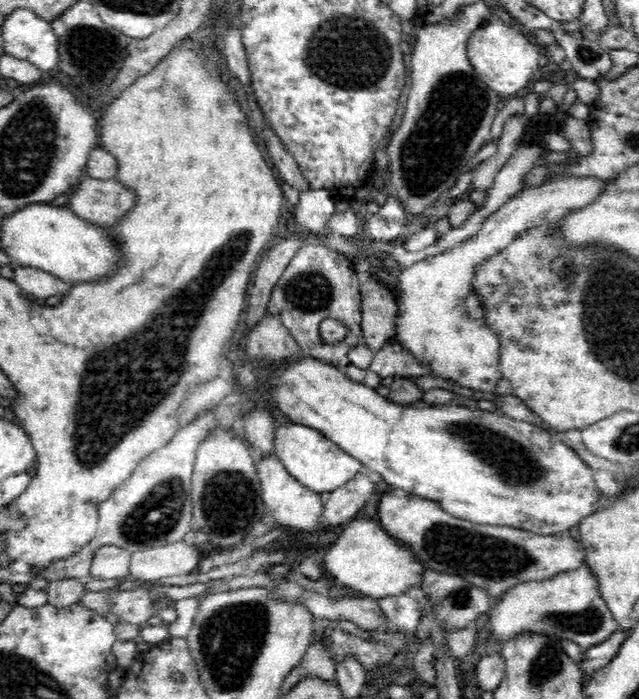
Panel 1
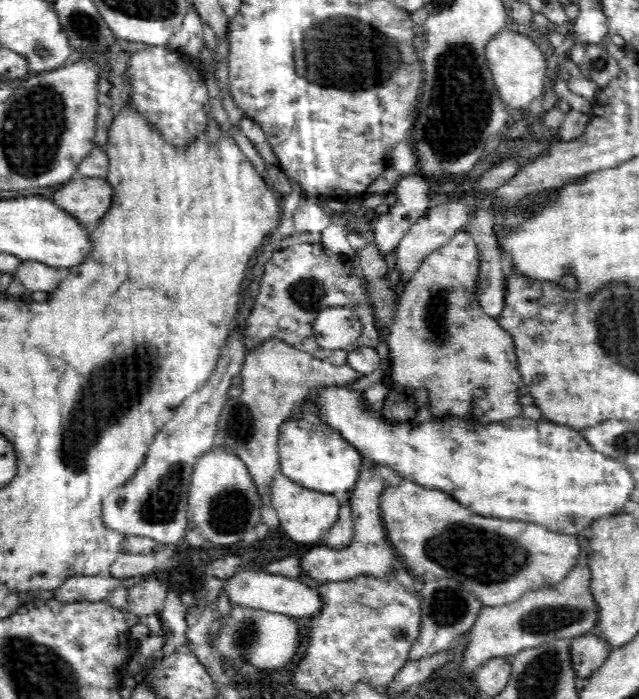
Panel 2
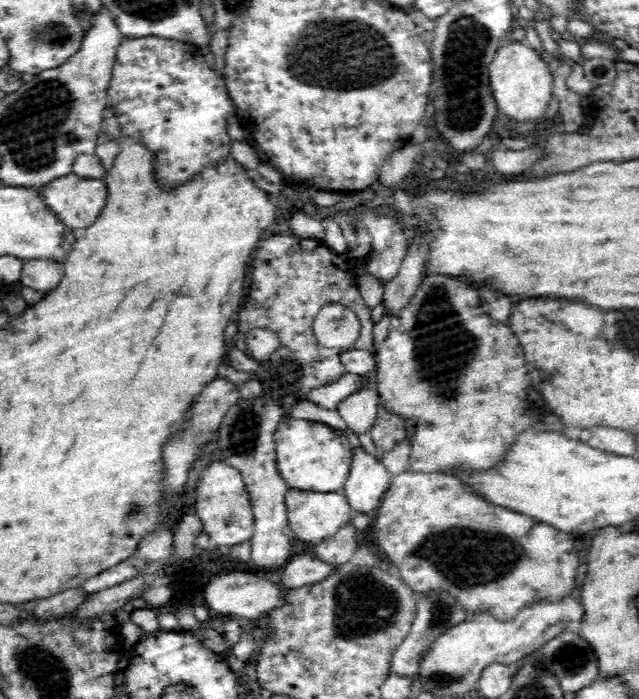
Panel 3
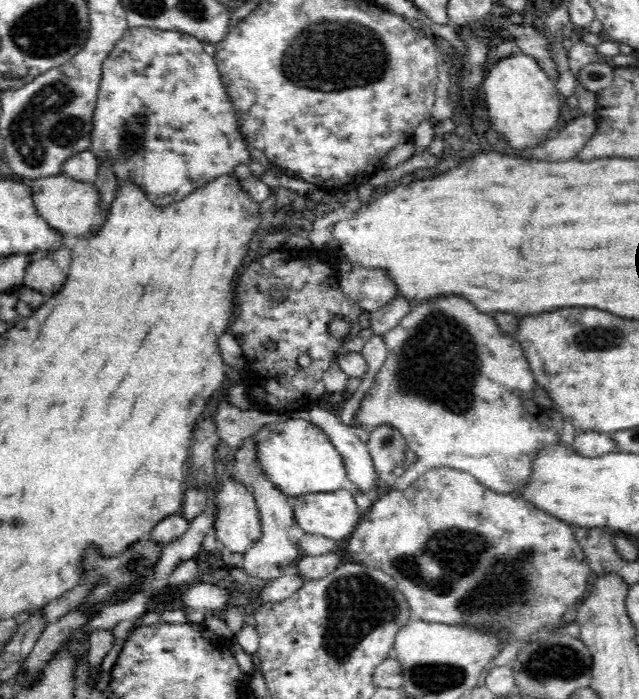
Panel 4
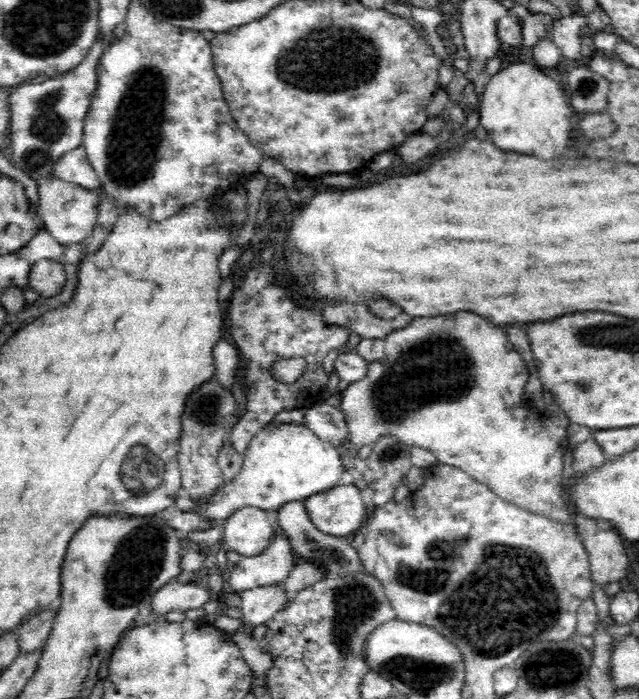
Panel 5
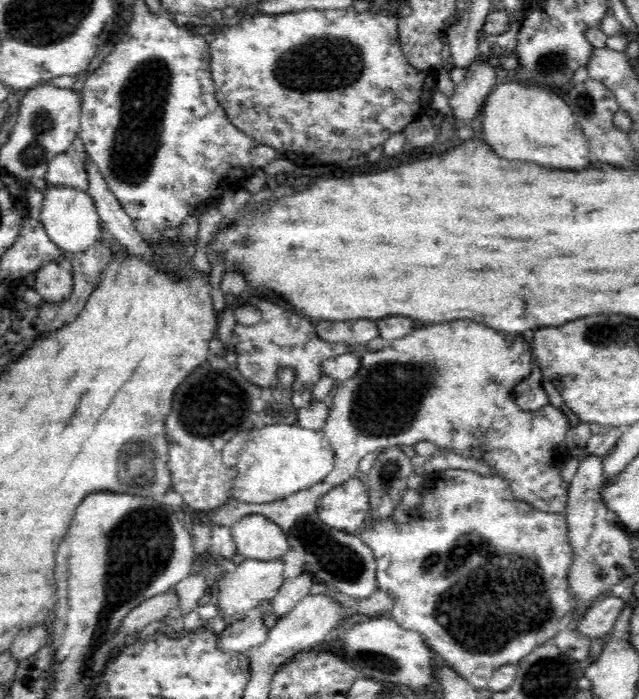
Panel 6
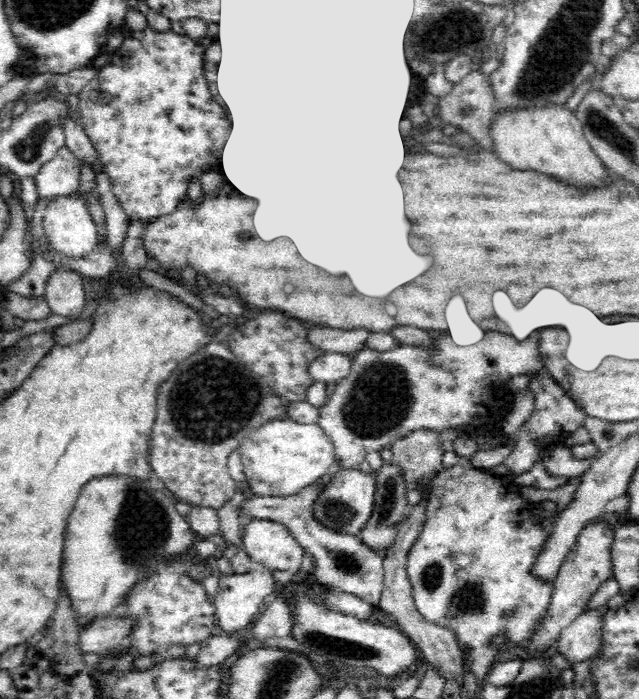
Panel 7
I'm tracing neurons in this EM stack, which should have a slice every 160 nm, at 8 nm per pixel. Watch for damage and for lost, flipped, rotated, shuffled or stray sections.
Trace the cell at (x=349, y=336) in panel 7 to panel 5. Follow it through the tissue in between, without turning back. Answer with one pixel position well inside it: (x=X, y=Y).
(x=362, y=322)

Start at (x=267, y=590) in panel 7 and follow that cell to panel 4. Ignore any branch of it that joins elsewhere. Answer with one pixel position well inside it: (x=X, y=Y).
(x=274, y=555)

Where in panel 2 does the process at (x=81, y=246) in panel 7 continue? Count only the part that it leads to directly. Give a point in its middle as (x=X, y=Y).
(x=88, y=200)

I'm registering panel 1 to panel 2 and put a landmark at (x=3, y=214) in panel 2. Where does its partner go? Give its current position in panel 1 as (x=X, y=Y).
(x=2, y=219)

